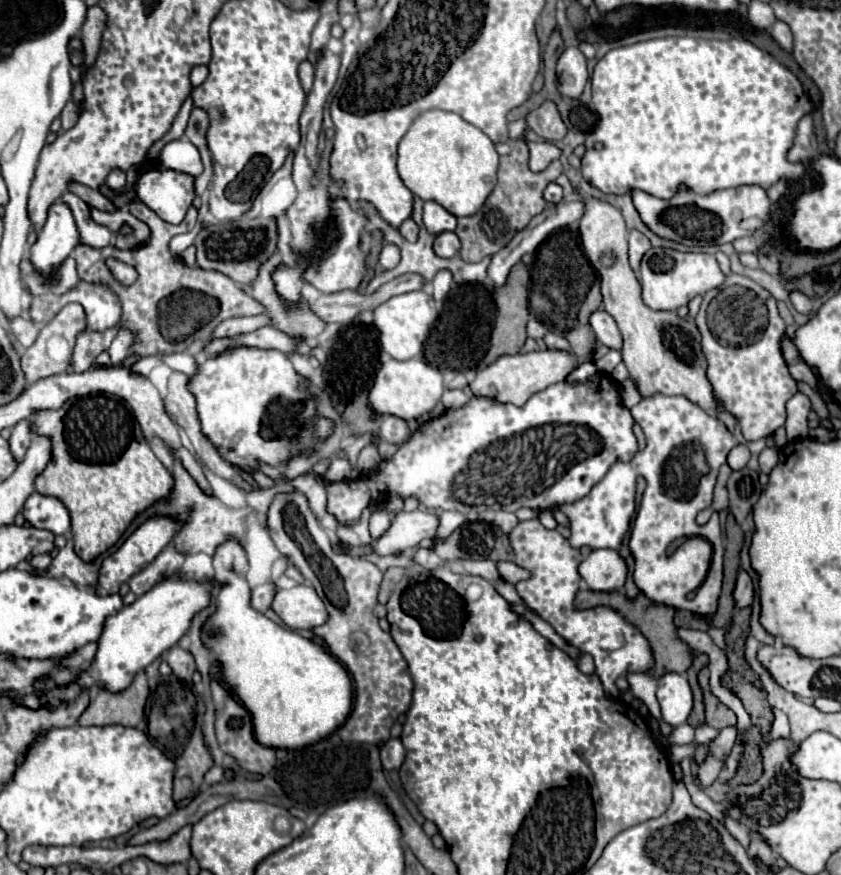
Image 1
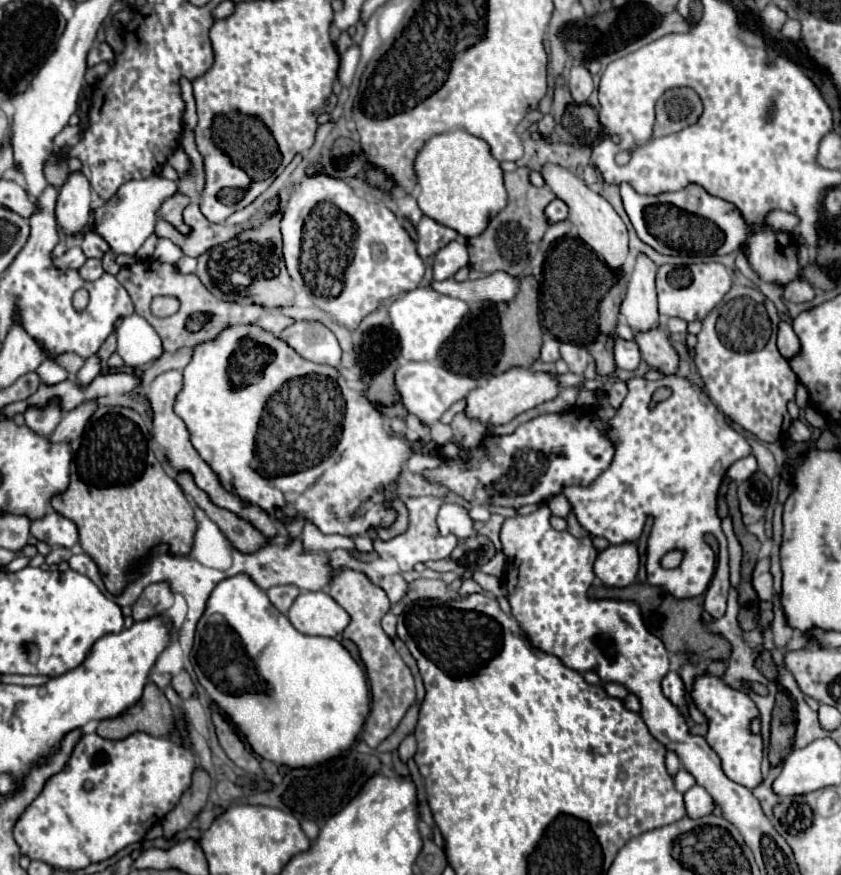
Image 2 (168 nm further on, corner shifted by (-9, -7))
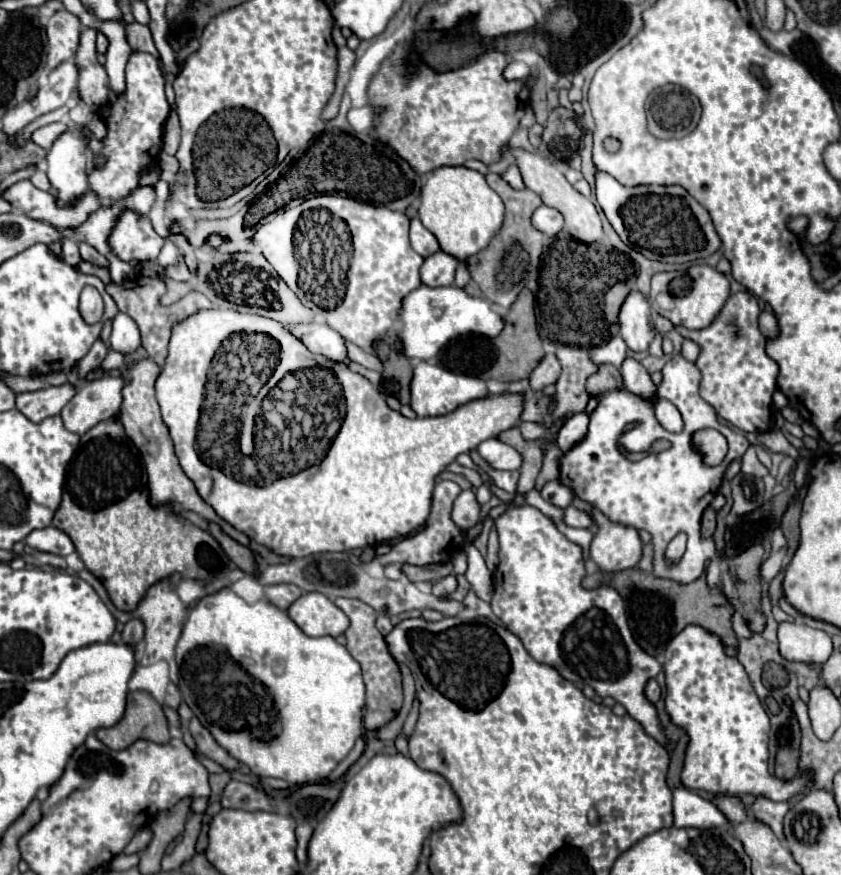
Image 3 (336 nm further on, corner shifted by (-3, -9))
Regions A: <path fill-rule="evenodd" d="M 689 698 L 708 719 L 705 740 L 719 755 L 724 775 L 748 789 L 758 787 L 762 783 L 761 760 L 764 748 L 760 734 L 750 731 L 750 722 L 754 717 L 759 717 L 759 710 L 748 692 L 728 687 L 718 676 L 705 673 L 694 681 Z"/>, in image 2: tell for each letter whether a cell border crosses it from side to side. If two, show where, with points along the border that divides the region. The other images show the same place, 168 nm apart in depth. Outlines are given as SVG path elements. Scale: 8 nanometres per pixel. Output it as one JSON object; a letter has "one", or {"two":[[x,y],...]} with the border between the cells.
{"A":"one"}

